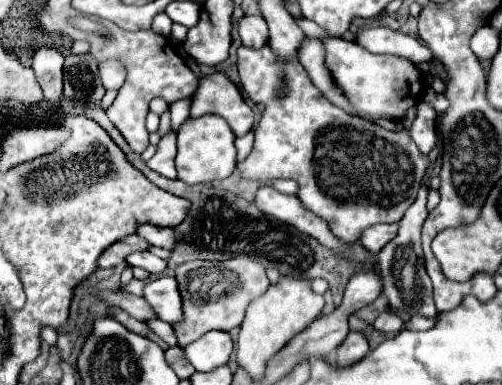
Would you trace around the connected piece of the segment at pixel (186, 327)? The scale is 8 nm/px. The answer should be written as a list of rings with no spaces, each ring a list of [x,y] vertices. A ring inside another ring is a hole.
[[[234,257],[228,261],[190,261],[178,265],[174,277],[178,281],[184,309],[184,319],[172,325],[180,347],[190,345],[206,331],[230,331],[234,327],[240,327],[244,309],[250,305],[250,301],[264,295],[270,285],[264,267],[246,257]]]

